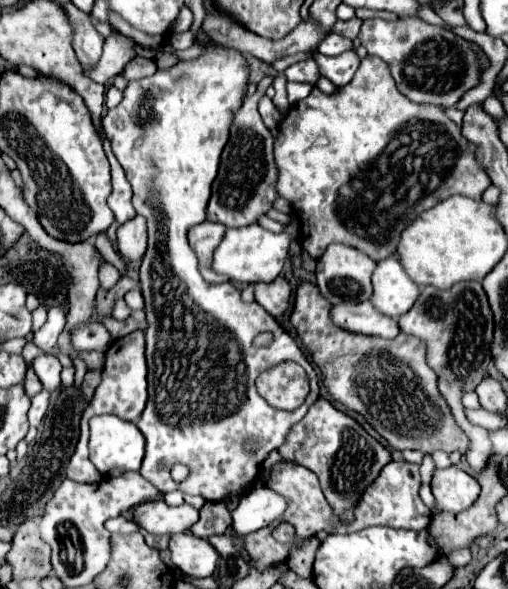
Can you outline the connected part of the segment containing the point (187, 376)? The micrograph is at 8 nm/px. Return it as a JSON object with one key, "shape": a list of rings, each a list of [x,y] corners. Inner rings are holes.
{"shape":[[[208,45],[204,47],[204,53],[196,59],[190,59],[190,61],[178,61],[174,67],[168,67],[168,69],[158,69],[154,75],[150,77],[144,77],[144,79],[138,79],[138,81],[130,81],[128,87],[124,89],[124,99],[118,107],[114,109],[108,109],[108,113],[104,115],[102,119],[102,125],[106,129],[106,135],[112,143],[112,153],[116,155],[118,163],[124,167],[126,171],[126,179],[130,181],[132,185],[132,191],[134,191],[134,197],[132,197],[132,205],[136,209],[138,215],[144,215],[144,219],[148,221],[148,251],[144,253],[142,257],[142,265],[140,265],[140,289],[142,289],[142,295],[144,295],[144,301],[146,301],[146,319],[148,319],[148,327],[146,327],[146,361],[148,361],[148,401],[146,401],[146,409],[142,411],[136,427],[142,431],[144,439],[146,439],[146,455],[144,455],[144,461],[142,461],[142,467],[140,467],[140,475],[150,481],[162,495],[168,493],[168,491],[176,491],[180,489],[182,493],[188,493],[188,495],[200,495],[204,497],[206,501],[224,501],[228,499],[228,495],[232,491],[244,491],[248,489],[254,479],[258,477],[258,471],[260,471],[260,465],[262,461],[268,457],[268,453],[272,449],[276,449],[288,435],[290,427],[294,423],[298,423],[298,419],[302,419],[308,411],[308,407],[318,399],[318,377],[316,377],[316,371],[314,367],[308,363],[308,359],[304,357],[304,353],[298,349],[296,341],[278,325],[278,321],[266,313],[256,301],[252,303],[244,303],[242,297],[240,297],[240,291],[232,285],[232,283],[222,283],[222,285],[210,285],[202,279],[202,275],[198,273],[198,259],[194,255],[194,251],[190,249],[188,245],[188,239],[186,239],[186,231],[192,227],[192,225],[198,225],[202,221],[206,221],[206,203],[210,199],[210,185],[216,177],[216,171],[218,171],[218,163],[220,163],[220,153],[224,149],[224,145],[228,143],[230,139],[230,125],[234,121],[234,113],[240,109],[242,105],[242,99],[244,99],[244,93],[246,93],[246,83],[248,83],[248,77],[250,77],[250,63],[246,61],[246,57],[236,51],[236,49],[230,49],[230,47],[216,47],[216,45]],[[262,331],[272,331],[274,333],[274,343],[268,345],[268,347],[254,347],[252,341],[258,333]],[[286,359],[292,359],[296,361],[298,365],[302,365],[306,369],[306,373],[310,375],[310,393],[306,397],[306,401],[294,409],[294,411],[280,411],[280,409],[274,409],[270,407],[256,391],[256,377],[286,361]],[[244,439],[252,439],[254,443],[258,443],[258,449],[254,453],[248,453],[244,449]],[[174,463],[184,463],[190,467],[190,477],[182,483],[174,483],[174,479],[170,477],[170,469]]]}

